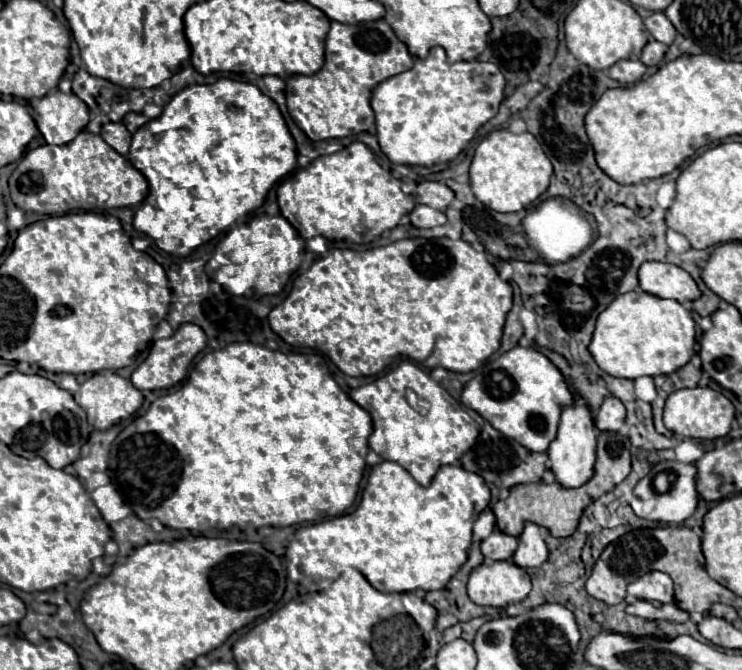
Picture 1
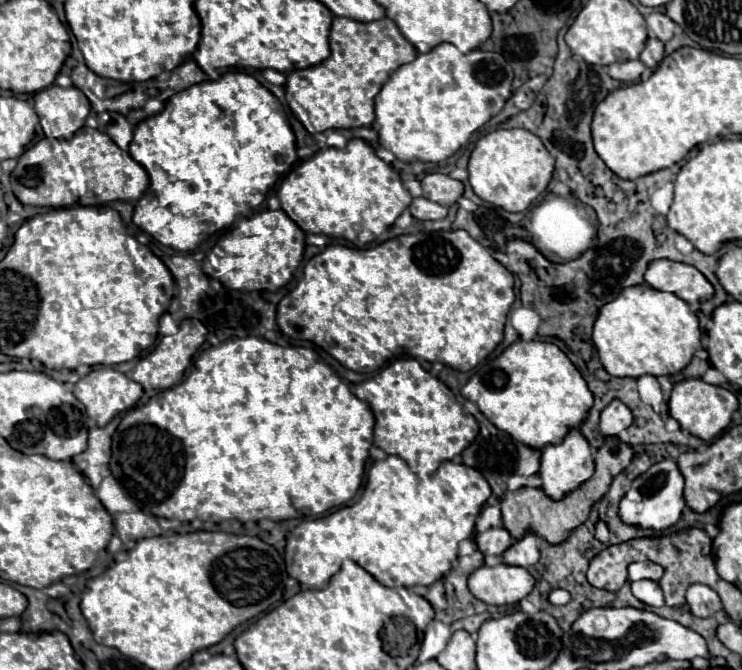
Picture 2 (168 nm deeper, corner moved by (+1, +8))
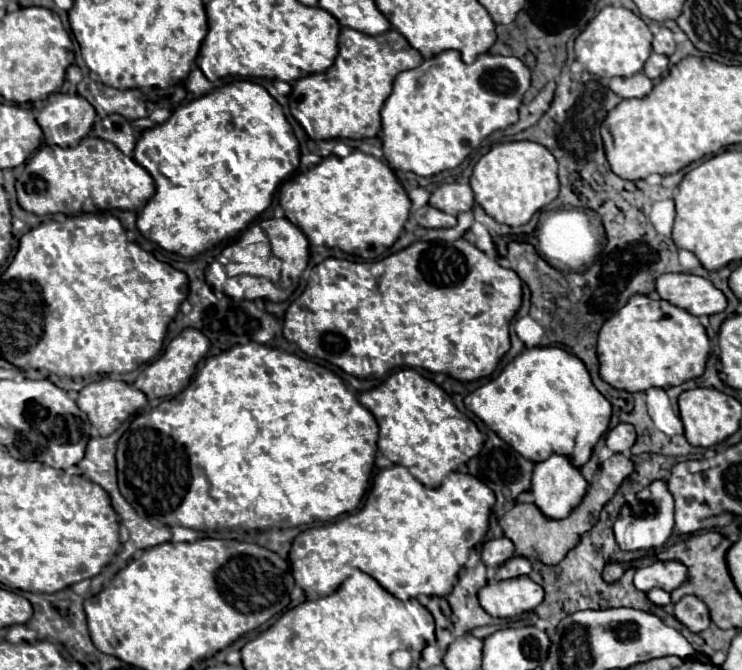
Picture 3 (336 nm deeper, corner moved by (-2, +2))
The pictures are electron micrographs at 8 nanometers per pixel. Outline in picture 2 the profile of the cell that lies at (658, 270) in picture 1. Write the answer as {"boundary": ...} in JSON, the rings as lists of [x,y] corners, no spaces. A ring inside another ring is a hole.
{"boundary":[[[653,260],[645,272],[645,282],[655,290],[665,290],[687,304],[703,302],[713,296],[713,286],[707,278],[689,264],[673,260]]]}

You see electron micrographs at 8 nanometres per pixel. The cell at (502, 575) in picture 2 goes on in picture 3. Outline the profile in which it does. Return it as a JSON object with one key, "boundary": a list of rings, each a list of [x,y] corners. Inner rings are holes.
{"boundary":[[[528,576],[488,582],[480,594],[482,608],[494,618],[514,618],[534,610],[544,600],[544,590]]]}

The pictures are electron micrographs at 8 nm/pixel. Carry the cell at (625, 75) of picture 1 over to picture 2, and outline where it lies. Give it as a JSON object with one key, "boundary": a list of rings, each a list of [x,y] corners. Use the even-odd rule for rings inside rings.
{"boundary":[[[627,60],[627,62],[615,62],[607,68],[609,76],[621,82],[635,82],[645,72],[645,64],[641,60]]]}

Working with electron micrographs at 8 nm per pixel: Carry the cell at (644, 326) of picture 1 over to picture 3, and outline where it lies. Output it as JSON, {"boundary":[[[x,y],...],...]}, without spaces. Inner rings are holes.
{"boundary":[[[636,294],[600,328],[596,350],[604,382],[618,390],[644,392],[652,386],[670,388],[702,376],[710,340],[694,314],[666,300]]]}

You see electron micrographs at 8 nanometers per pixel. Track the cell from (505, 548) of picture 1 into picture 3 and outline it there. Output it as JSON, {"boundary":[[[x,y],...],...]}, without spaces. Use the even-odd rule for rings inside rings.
{"boundary":[[[508,538],[490,540],[482,548],[482,562],[486,566],[500,566],[512,556],[514,556],[514,544]]]}

